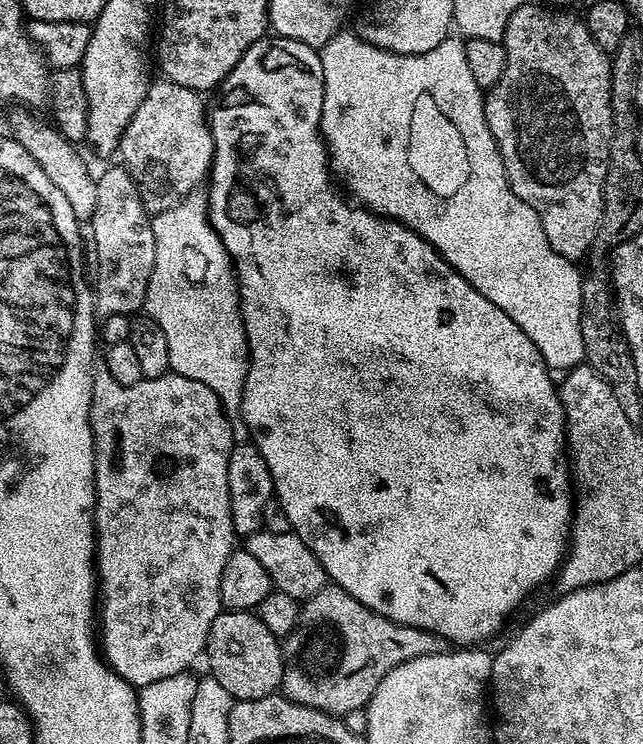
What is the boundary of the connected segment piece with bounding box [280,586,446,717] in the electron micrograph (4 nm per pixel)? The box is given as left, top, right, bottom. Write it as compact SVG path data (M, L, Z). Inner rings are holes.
M325 586L318 594L300 604L300 617L295 630L283 641L284 673L280 688L288 699L314 710L330 712L343 717L345 712L365 707L368 700L378 690L378 682L394 670L401 662L410 658L422 658L445 651L446 642L435 632L427 632L414 626L395 624L390 618L362 606L358 598L346 594L346 590L335 586Z

